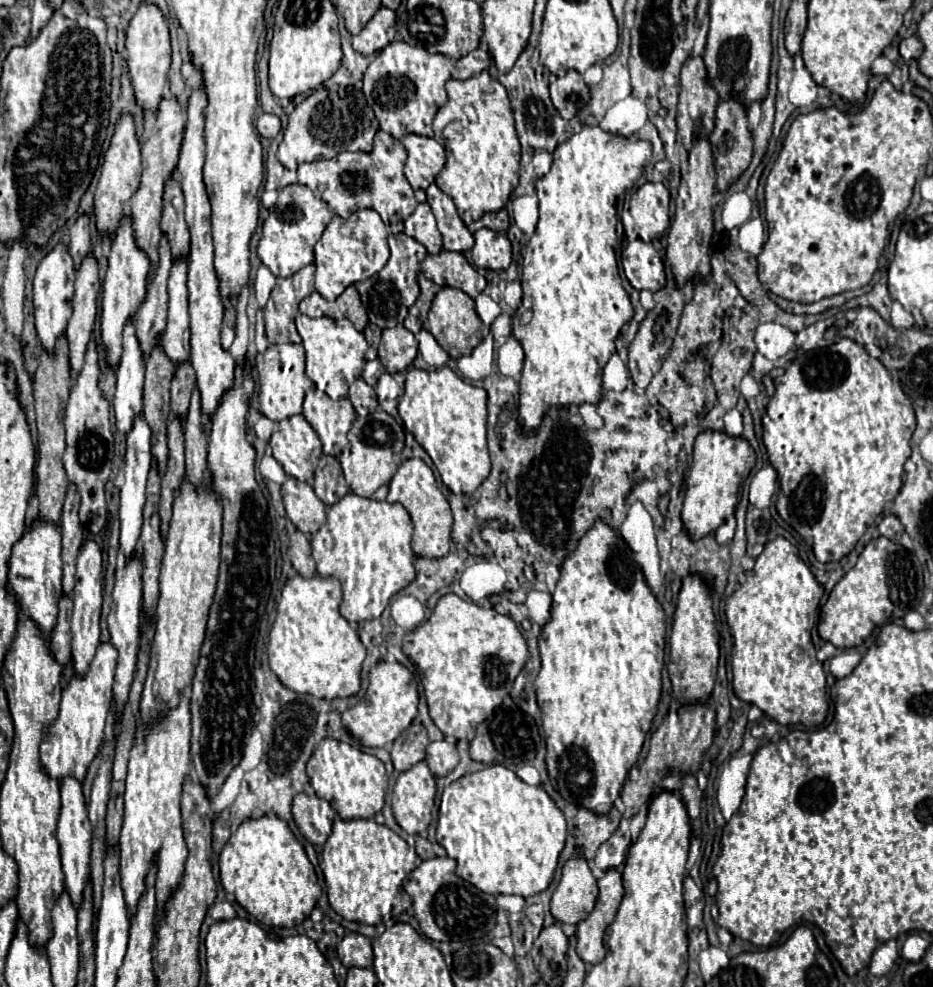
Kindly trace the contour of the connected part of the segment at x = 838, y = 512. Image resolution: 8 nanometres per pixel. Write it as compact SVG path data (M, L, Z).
M842 339L826 349L816 349L816 351L808 351L800 357L796 357L790 367L786 369L786 373L778 379L774 379L774 385L776 385L776 393L774 397L770 399L768 407L766 407L766 415L764 415L764 445L766 445L766 453L768 453L768 459L772 463L772 467L776 467L778 471L778 481L780 481L780 493L778 493L778 503L776 503L776 509L780 513L780 517L792 525L800 537L812 547L814 555L818 561L822 563L828 563L828 561L840 561L842 557L846 557L856 541L864 535L864 529L868 525L872 525L876 521L876 517L884 511L884 505L890 503L898 491L900 491L900 485L902 485L902 465L904 461L910 457L910 437L916 429L916 417L914 417L914 409L912 409L912 403L908 399L908 395L902 391L902 386L898 380L893 379L892 375L886 371L886 367L870 357L866 353L864 347L860 347L858 343L854 343L852 339Z

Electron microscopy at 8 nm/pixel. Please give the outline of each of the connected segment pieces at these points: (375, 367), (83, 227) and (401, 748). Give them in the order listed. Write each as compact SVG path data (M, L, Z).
M374 359L374 361L366 361L364 365L364 371L362 371L362 379L366 383L372 383L372 387L376 387L376 381L378 377L384 373L384 367L380 363L380 359Z
M78 215L76 223L70 227L70 251L72 259L76 259L76 267L80 267L84 255L90 251L90 215Z
M412 723L396 741L390 751L394 769L398 773L410 769L412 765L424 761L426 757L426 745L428 745L428 733L422 723Z

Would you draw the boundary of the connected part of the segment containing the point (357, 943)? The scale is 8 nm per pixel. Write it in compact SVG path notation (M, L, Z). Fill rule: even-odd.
M348 933L336 950L342 965L346 967L368 967L370 969L373 966L372 943L368 937L360 933Z

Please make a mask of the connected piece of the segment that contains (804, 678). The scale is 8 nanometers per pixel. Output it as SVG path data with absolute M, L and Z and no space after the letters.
M776 537L764 545L754 569L746 573L746 581L726 601L727 622L734 637L734 693L740 699L760 707L768 717L782 725L802 723L806 727L816 727L826 719L828 713L826 675L822 663L816 659L816 649L810 637L810 613L814 613L810 609L818 609L823 594L823 586L798 557L798 549L784 537Z

